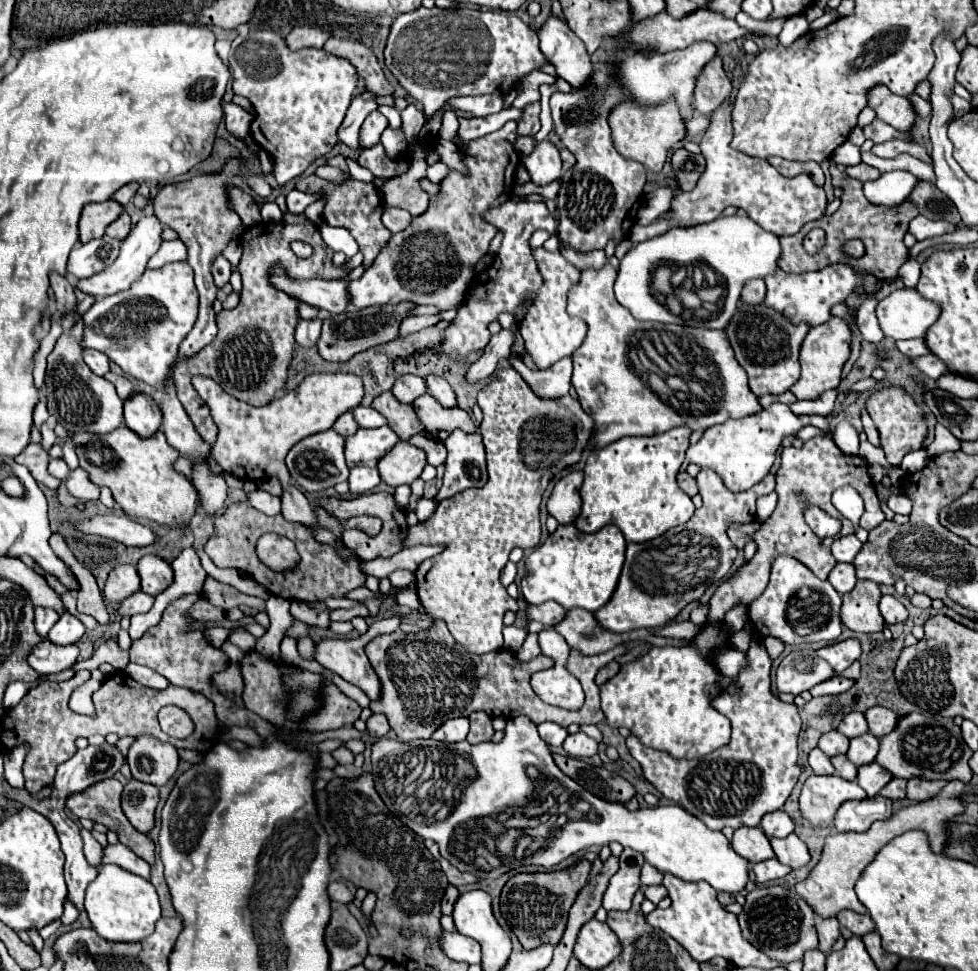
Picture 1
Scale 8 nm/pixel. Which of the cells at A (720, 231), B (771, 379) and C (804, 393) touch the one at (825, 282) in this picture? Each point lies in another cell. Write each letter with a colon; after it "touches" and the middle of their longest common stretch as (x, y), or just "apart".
A: touches (771, 273)
B: touches (786, 316)
C: touches (821, 324)

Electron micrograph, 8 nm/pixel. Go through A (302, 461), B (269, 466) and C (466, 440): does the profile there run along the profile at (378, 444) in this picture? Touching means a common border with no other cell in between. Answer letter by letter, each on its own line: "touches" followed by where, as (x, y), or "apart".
A: touches (344, 455)
B: apart
C: apart

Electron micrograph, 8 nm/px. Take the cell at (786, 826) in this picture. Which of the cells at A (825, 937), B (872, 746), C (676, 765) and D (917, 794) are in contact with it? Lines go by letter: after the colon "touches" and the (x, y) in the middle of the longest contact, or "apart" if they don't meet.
A: apart
B: apart
C: touches (768, 813)
D: apart

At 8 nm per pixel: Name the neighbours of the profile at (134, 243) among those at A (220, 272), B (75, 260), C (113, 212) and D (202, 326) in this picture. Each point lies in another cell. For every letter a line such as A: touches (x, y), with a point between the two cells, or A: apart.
A: apart
B: touches (104, 268)
C: apart
D: touches (158, 219)

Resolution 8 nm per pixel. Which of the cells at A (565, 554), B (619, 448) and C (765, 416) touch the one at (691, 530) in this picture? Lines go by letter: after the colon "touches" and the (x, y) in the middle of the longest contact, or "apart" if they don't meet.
A: touches (617, 581)
B: touches (664, 532)
C: touches (726, 485)

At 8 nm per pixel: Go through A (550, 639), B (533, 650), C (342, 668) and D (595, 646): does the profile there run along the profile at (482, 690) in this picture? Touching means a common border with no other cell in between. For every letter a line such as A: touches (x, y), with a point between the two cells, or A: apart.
A: touches (567, 656)
B: touches (525, 661)
C: touches (370, 662)
D: touches (596, 653)

